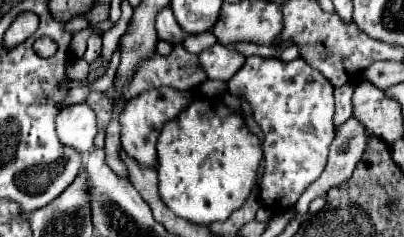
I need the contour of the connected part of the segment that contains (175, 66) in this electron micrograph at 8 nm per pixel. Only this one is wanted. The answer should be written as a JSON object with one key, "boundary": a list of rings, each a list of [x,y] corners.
{"boundary":[[[177,45],[167,57],[155,53],[149,61],[143,61],[133,77],[133,83],[127,89],[123,89],[123,95],[129,99],[157,87],[189,91],[205,81],[207,77],[199,65],[197,55],[185,53],[183,45]]]}

